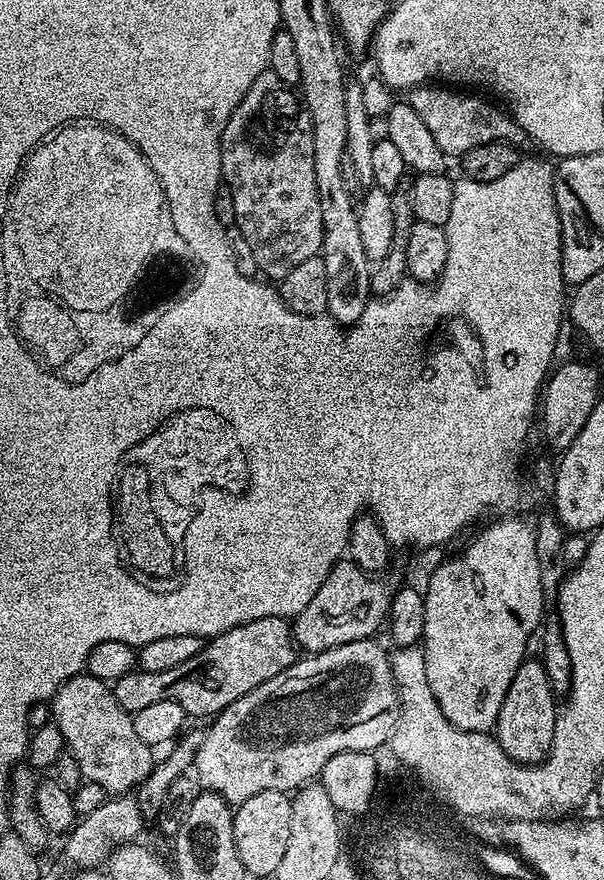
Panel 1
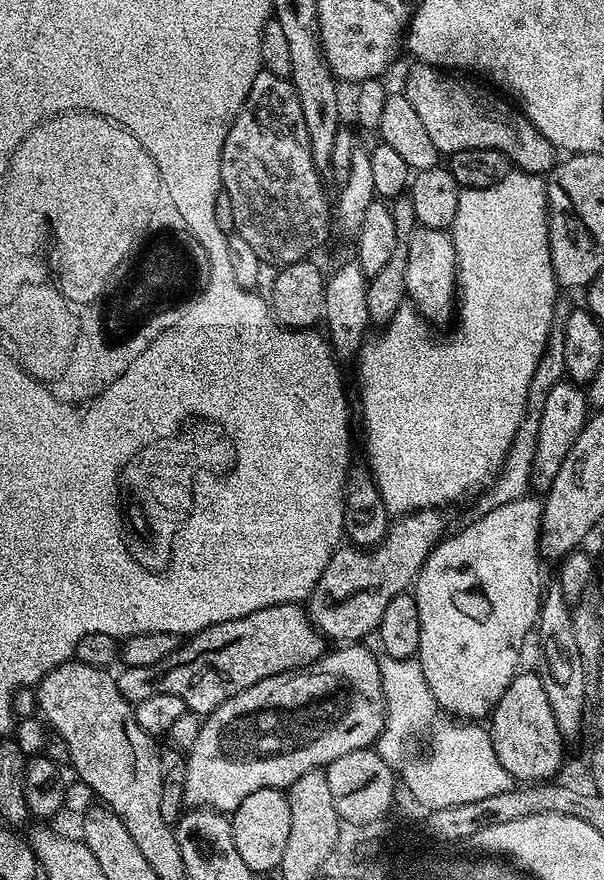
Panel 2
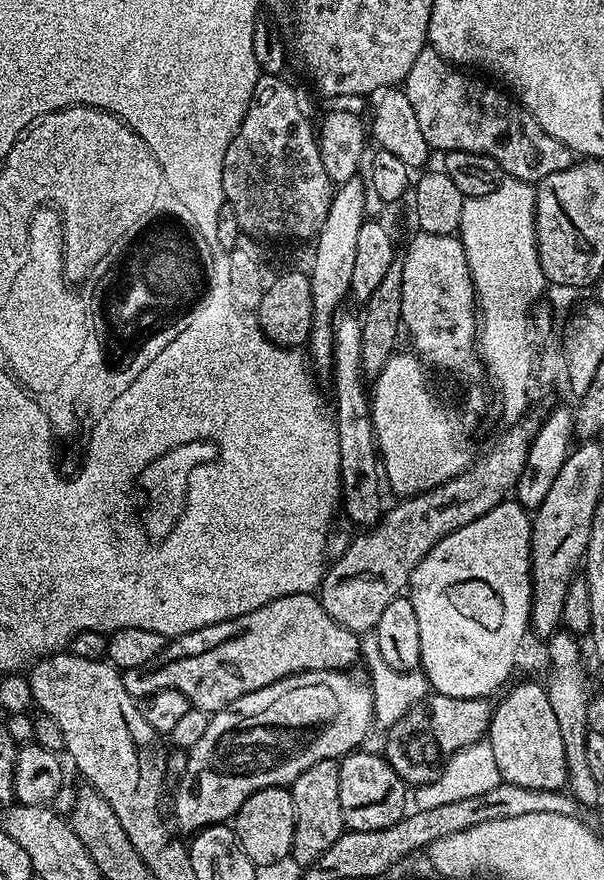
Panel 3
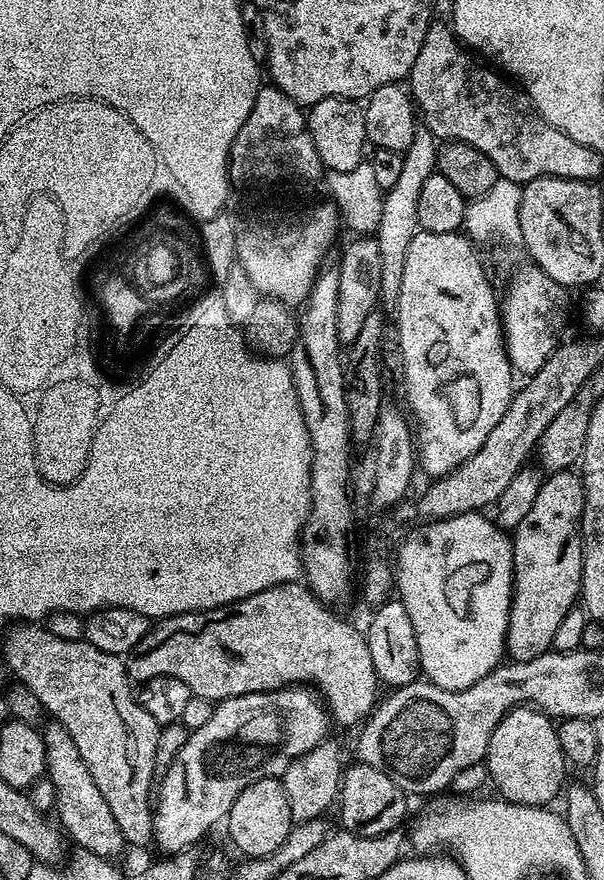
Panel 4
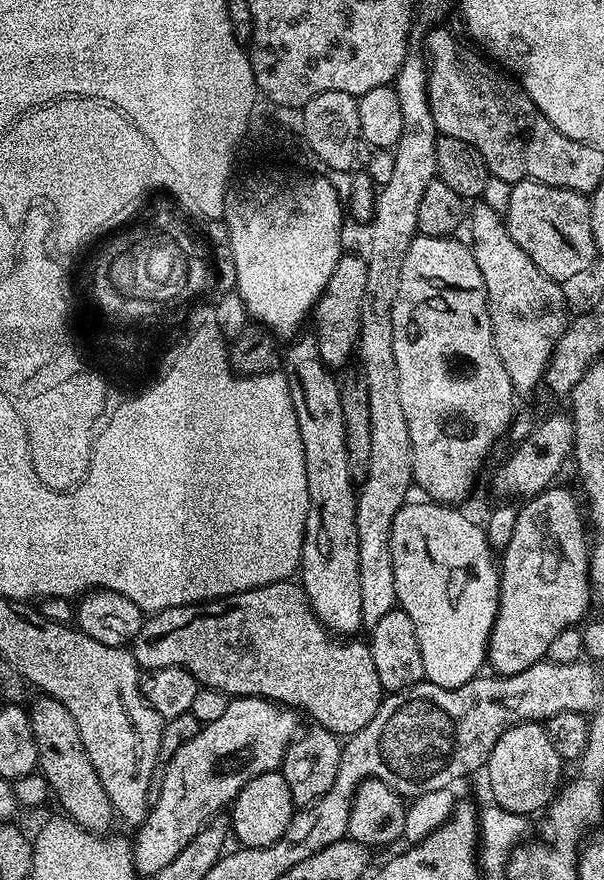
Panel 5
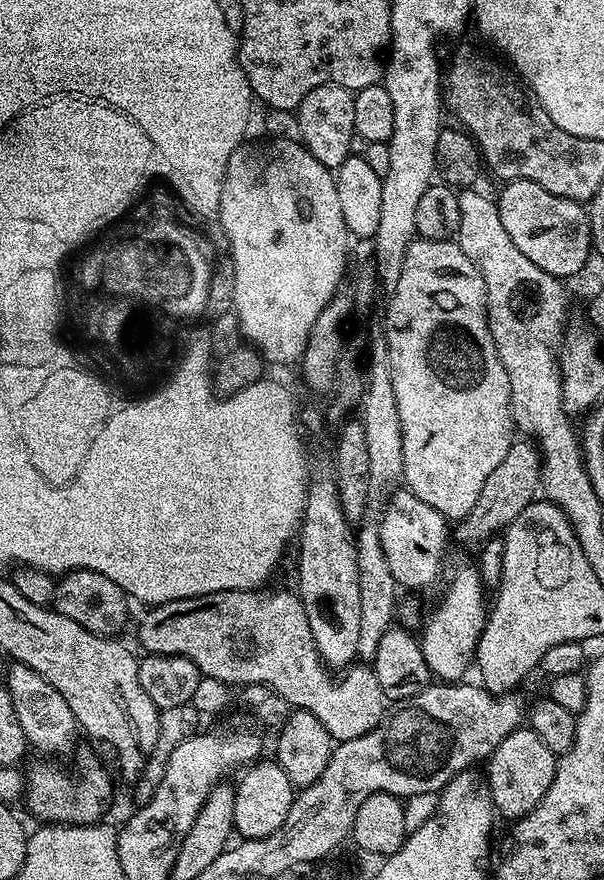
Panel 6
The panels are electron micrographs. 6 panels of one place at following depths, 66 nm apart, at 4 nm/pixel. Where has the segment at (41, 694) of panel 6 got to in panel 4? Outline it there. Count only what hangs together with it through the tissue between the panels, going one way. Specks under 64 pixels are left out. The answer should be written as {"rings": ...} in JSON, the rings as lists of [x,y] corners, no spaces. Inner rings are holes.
{"rings":[[[57,722],[49,723],[43,729],[42,735],[48,762],[46,776],[52,780],[56,791],[54,816],[59,827],[63,829],[71,843],[73,840],[78,844],[76,846],[79,849],[92,852],[96,856],[116,858],[116,855],[126,848],[125,838],[118,830],[118,822],[114,822],[110,806],[106,806],[106,798],[102,798],[102,790],[98,790],[90,770],[86,770],[86,762],[82,762],[82,754],[78,754],[74,738],[70,738],[64,725]]]}

